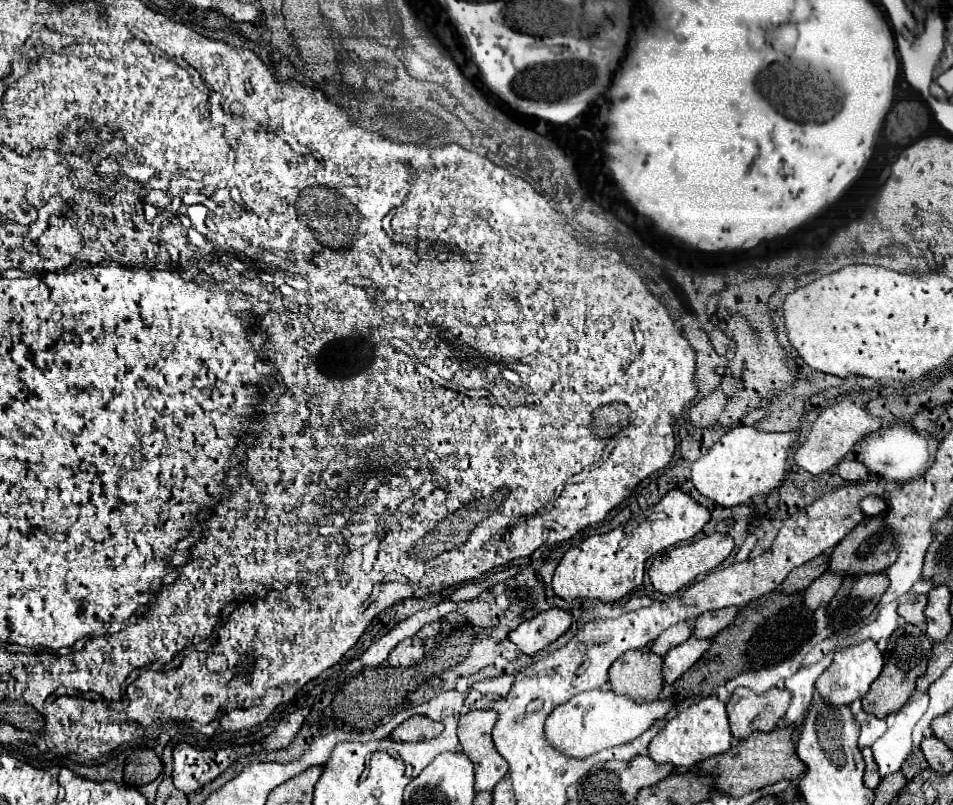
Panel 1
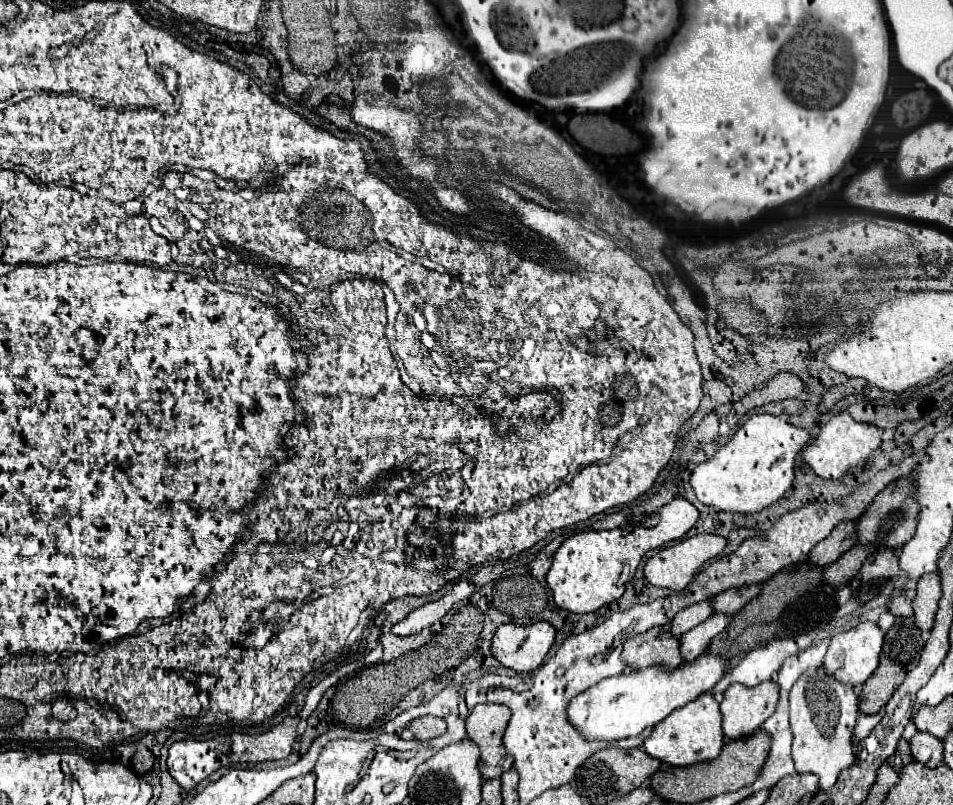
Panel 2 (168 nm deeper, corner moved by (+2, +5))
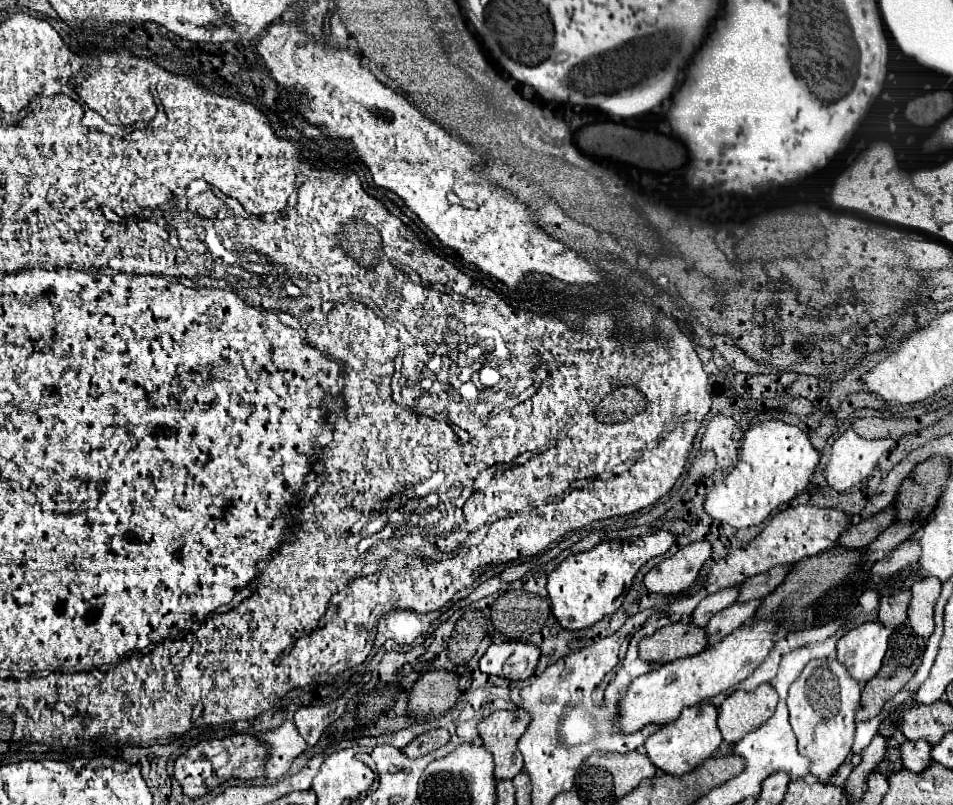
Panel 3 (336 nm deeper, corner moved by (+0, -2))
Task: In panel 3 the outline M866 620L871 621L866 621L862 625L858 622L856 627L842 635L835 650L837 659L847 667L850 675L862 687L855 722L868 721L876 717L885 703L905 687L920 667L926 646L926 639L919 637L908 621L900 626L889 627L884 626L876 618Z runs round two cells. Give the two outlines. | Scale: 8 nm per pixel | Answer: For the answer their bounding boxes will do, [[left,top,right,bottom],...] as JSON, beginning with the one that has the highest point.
[[835,618,892,687],[855,621,926,722]]

